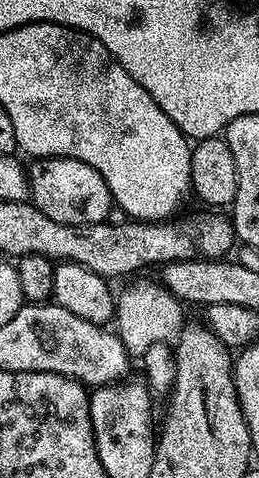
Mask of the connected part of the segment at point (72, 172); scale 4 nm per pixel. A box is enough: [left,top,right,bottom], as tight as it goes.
[27,157,114,225]

